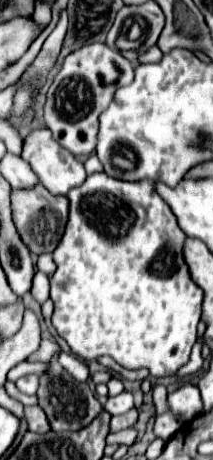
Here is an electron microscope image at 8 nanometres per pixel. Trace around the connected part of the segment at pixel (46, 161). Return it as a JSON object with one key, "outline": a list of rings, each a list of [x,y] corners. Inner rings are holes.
{"outline":[[[34,129],[24,139],[22,159],[30,163],[40,183],[52,195],[66,195],[86,179],[84,165],[70,151],[54,143],[50,129]]]}

